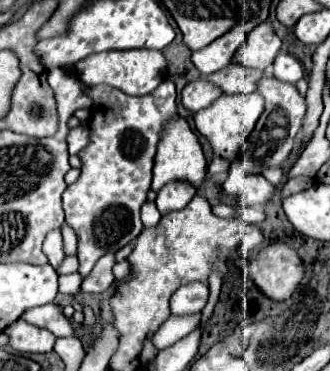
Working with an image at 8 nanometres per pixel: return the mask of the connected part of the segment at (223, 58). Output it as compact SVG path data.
M245 22L235 24L227 34L223 34L221 38L211 42L209 46L205 46L199 52L193 52L193 56L191 56L193 64L197 66L197 70L203 76L209 76L209 74L229 66L233 62L237 48L245 42L247 34L249 34L249 28Z

